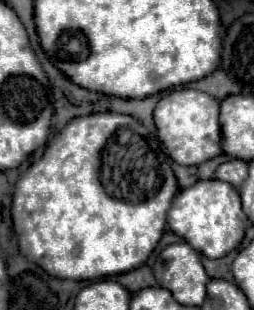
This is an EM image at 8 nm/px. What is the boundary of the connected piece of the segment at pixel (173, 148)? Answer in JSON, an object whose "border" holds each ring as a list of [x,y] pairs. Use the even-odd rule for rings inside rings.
{"border":[[[182,88],[164,96],[154,108],[154,124],[158,128],[158,138],[166,146],[170,158],[184,166],[202,164],[222,152],[220,148],[220,122],[218,122],[220,102],[206,92]]]}

